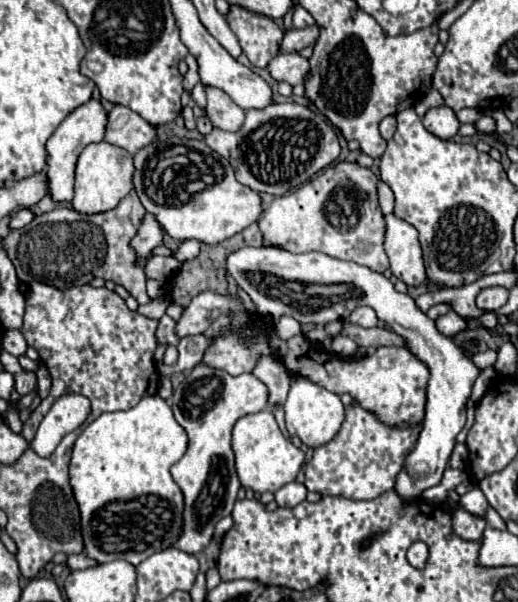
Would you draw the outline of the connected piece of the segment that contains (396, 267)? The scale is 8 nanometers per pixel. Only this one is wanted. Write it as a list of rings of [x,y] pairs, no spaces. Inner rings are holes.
[[[393,213],[385,215],[385,253],[391,263],[391,273],[409,287],[421,287],[425,281],[425,265],[417,229]]]

